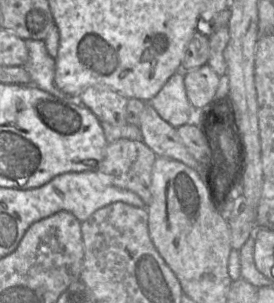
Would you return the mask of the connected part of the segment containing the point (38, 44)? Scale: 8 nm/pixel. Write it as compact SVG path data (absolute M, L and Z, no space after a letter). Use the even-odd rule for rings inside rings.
M25 40L28 50L28 59L24 69L31 77L31 85L63 98L66 95L55 84L56 60L48 53L44 40Z

